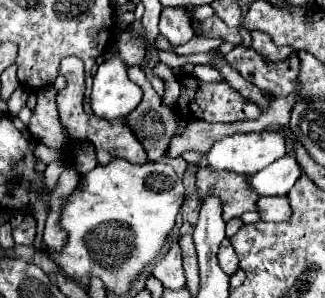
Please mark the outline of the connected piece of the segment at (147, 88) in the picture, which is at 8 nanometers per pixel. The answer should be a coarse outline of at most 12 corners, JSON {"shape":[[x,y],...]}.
{"shape":[[138,65],[128,77],[144,91],[126,117],[150,161],[160,161],[176,131],[176,115]]}

